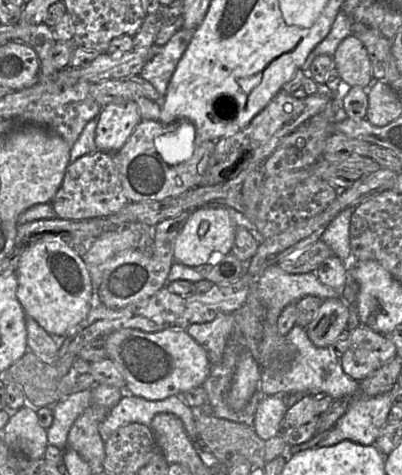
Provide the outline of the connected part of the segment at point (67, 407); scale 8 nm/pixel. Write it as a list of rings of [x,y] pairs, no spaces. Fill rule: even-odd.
[[[91,390],[78,391],[52,406],[53,422],[46,429],[49,445],[61,451],[69,449],[67,446],[68,433],[76,419],[90,405],[91,395]]]

